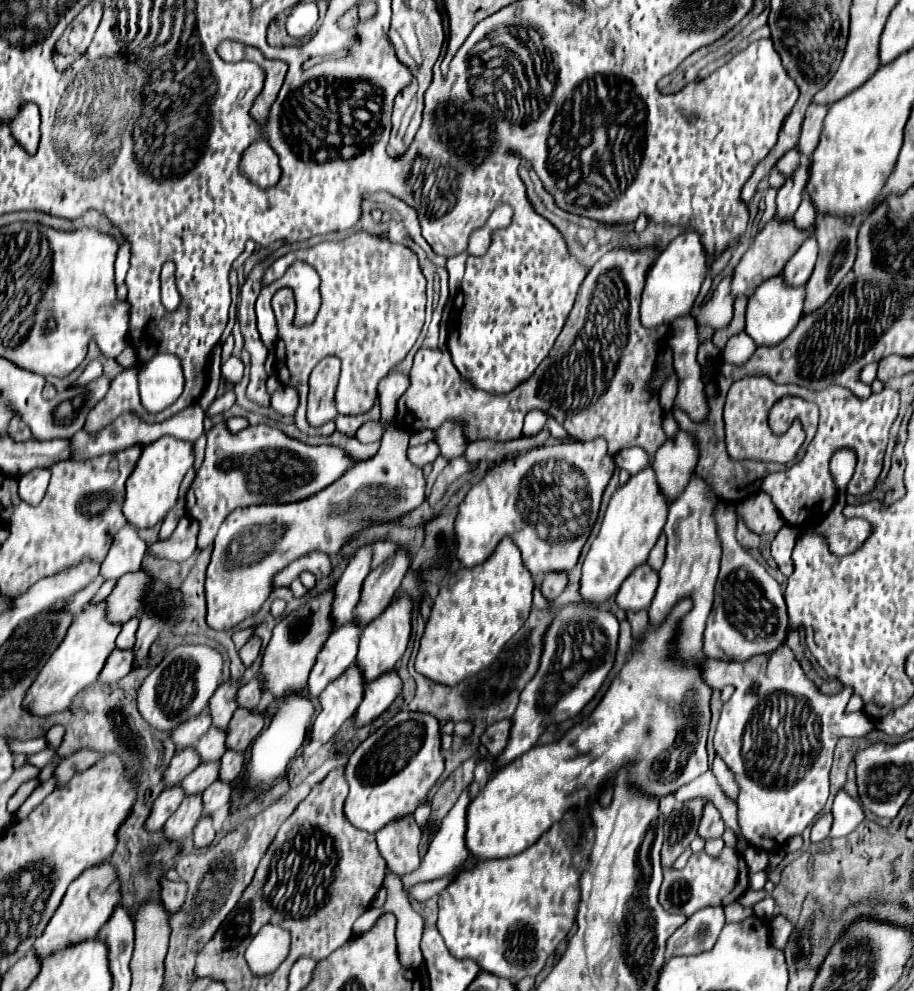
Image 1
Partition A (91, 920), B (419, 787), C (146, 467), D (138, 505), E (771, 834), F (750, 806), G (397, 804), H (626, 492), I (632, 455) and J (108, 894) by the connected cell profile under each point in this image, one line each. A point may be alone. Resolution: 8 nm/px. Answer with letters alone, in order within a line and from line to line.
A J
B G
C D
E F
H
I

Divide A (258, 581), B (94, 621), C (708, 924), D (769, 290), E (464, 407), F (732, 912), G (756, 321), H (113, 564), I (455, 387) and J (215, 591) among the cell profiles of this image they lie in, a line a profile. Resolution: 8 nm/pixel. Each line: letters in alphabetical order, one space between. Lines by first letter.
A J
B
C
D G
E I
F
H

